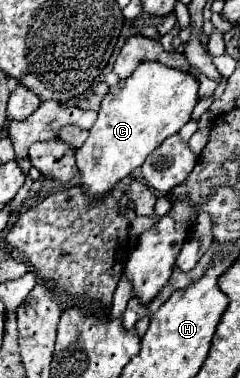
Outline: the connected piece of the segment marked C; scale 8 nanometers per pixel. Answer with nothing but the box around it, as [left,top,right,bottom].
[75,61,199,197]

